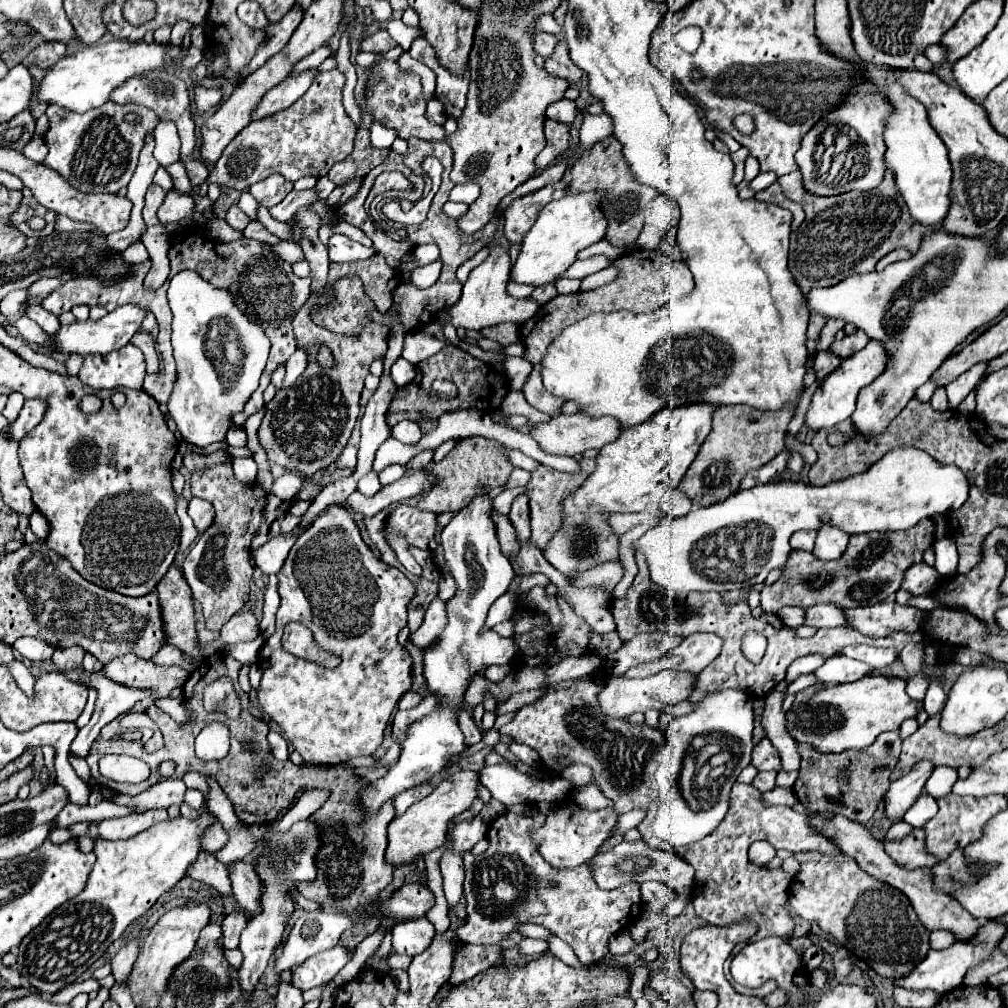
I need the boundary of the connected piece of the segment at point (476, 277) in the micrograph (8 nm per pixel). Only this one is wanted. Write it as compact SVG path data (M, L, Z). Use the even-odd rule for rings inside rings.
M500 245L492 247L486 261L480 263L476 269L472 269L472 273L468 275L468 281L464 283L464 291L462 291L458 305L446 308L448 319L439 322L441 328L451 324L455 328L463 327L480 331L484 327L500 325L500 323L506 323L506 321L512 321L512 319L528 321L532 315L536 315L536 311L540 307L538 301L534 301L530 297L514 299L506 293L506 285L508 285L508 279L510 279L510 267L512 267L512 263L510 263L508 249L504 249Z

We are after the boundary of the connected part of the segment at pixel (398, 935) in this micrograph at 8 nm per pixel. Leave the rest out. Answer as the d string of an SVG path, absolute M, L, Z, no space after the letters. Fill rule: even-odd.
M422 917L414 921L396 923L392 927L392 935L394 935L392 939L394 951L414 957L430 947L436 931L434 931L434 925L426 917Z

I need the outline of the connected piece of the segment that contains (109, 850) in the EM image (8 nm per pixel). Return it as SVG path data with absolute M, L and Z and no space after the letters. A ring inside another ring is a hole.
M210 813L202 815L198 821L188 821L184 817L176 817L176 819L170 819L164 823L156 823L148 831L142 831L140 835L136 835L132 839L124 839L124 841L100 839L96 835L96 823L90 823L90 835L96 837L96 847L94 847L96 863L94 863L92 873L88 875L88 883L86 883L84 891L80 895L76 895L74 899L68 899L64 905L60 905L50 915L50 919L40 925L40 929L36 927L36 931L32 931L20 943L16 967L18 967L20 975L28 979L30 987L38 989L40 993L54 995L62 987L74 983L74 979L78 979L96 959L100 959L104 955L104 951L108 949L108 945L114 943L134 919L142 917L156 903L156 899L160 895L170 891L186 875L188 865L200 853L202 831L206 827L210 827L212 823L216 823L216 817Z

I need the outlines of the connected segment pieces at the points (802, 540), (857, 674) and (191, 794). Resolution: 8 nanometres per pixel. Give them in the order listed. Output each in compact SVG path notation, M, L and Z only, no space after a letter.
M798 531L792 535L790 545L792 549L802 549L802 551L812 551L812 543L816 539L816 531Z
M836 655L830 657L818 671L814 671L818 677L818 683L852 683L866 675L876 675L878 671L862 661Z
M188 789L186 795L184 795L184 803L190 805L192 809L200 809L200 807L204 805L204 797L202 797L200 791L196 791L196 789Z

